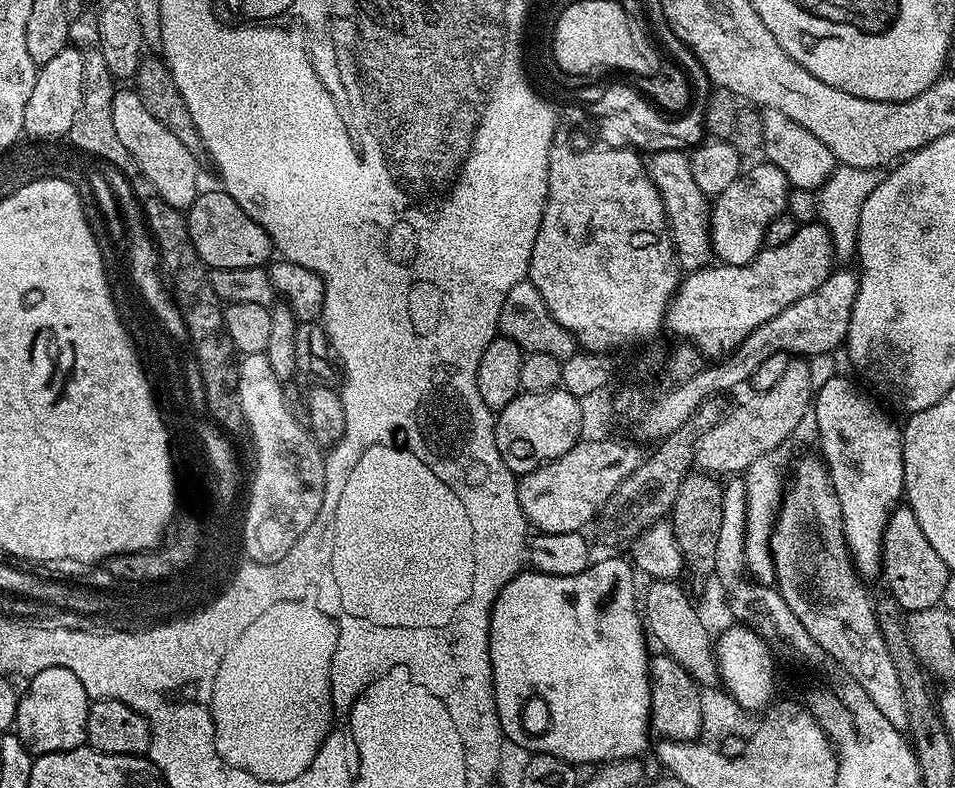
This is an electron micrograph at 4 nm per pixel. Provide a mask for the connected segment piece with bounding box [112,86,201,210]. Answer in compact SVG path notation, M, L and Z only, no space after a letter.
M124 86L117 90L112 109L118 139L122 141L122 146L126 146L126 150L130 150L142 174L146 174L146 178L154 182L154 190L158 190L158 194L167 204L187 210L196 201L201 187L201 165L194 154L190 154L190 150L186 150L186 146L182 146L182 142L178 142L178 138L174 138L174 134L170 134L170 130L166 130L166 126L162 126L162 122L158 122L158 118L154 118L150 110L146 110L146 106L142 106L142 98L138 98L131 87Z

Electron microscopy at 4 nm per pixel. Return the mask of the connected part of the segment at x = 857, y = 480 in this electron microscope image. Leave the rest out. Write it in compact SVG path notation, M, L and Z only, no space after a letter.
M837 374L826 382L826 386L815 389L814 416L816 412L816 432L820 435L828 477L834 490L840 493L844 537L852 554L852 563L857 573L871 582L882 572L884 527L888 515L904 496L904 437L901 425L896 425L879 408L881 405L867 391L864 393L855 379L852 380Z

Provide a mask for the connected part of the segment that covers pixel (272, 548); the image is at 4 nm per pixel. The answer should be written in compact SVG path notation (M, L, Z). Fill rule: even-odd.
M264 353L256 354L256 360L244 356L239 361L236 394L243 397L241 412L247 431L252 431L252 444L256 447L256 473L248 492L248 508L242 512L248 520L249 554L281 552L284 555L285 549L290 550L290 546L306 534L310 522L314 522L318 510L322 510L326 456L307 427L292 417L284 388Z

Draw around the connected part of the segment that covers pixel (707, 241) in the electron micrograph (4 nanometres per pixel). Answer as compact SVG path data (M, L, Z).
M664 148L660 152L652 152L650 158L652 161L649 159L646 164L648 177L654 182L664 203L664 213L668 219L676 261L685 273L709 267L714 256L710 235L712 230L710 197L702 194L702 190L698 190L694 174L690 174L689 153L684 150Z

